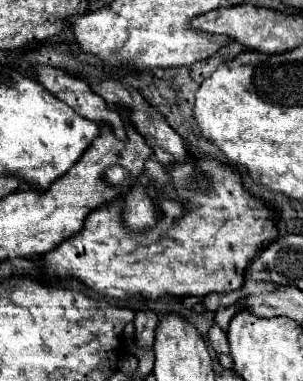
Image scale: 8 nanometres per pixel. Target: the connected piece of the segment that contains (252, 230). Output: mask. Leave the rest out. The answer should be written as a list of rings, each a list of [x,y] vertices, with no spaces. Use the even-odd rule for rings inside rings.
[[[188,157],[182,165],[168,165],[166,169],[170,171],[170,185],[180,197],[178,201],[174,201],[166,191],[158,189],[146,177],[140,179],[150,199],[160,207],[160,223],[150,229],[130,231],[120,219],[124,207],[124,199],[120,197],[114,203],[92,211],[78,235],[62,241],[54,251],[42,257],[42,267],[52,275],[78,277],[92,291],[112,299],[158,299],[164,293],[176,297],[204,297],[208,293],[228,293],[240,289],[246,279],[246,269],[250,267],[254,257],[258,257],[264,245],[278,235],[276,221],[280,211],[274,205],[268,205],[250,195],[242,185],[240,171],[236,167],[220,163],[218,159]]]

